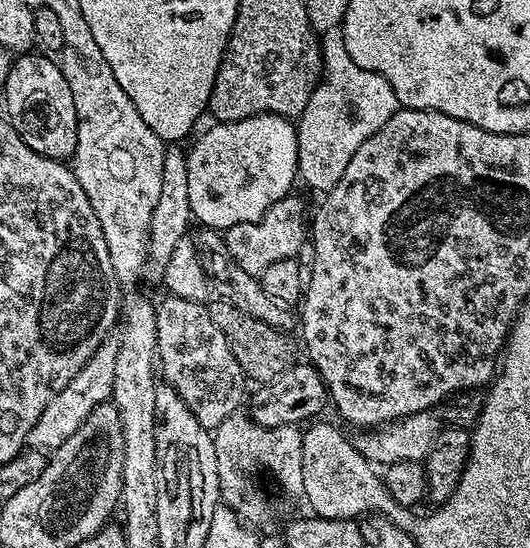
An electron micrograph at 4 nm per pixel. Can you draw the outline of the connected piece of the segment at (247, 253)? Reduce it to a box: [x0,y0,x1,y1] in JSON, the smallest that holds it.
[225,196,308,276]

